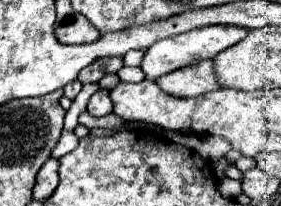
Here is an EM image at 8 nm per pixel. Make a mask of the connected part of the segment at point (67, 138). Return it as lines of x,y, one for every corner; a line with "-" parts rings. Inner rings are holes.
63,131
63,135
61,135
57,147
53,149
51,157
63,157
63,155
67,155
69,151
73,151
79,145
79,141
81,139
75,135
75,131

